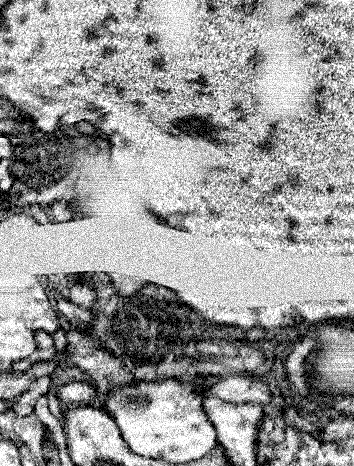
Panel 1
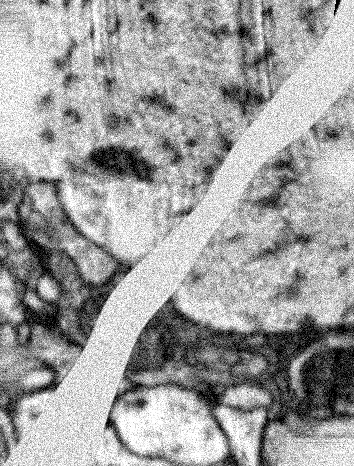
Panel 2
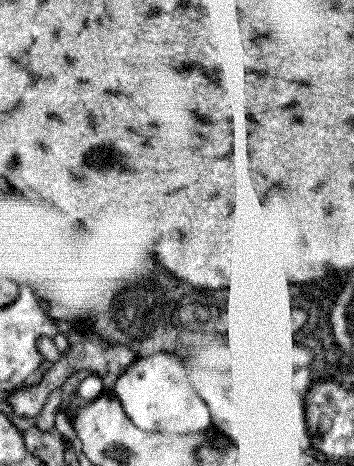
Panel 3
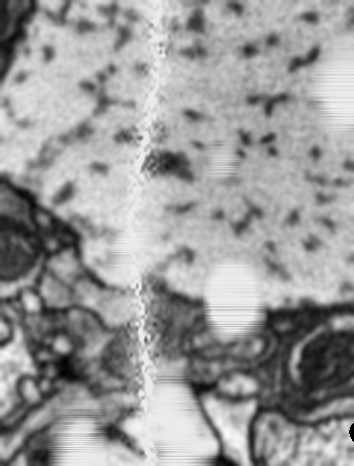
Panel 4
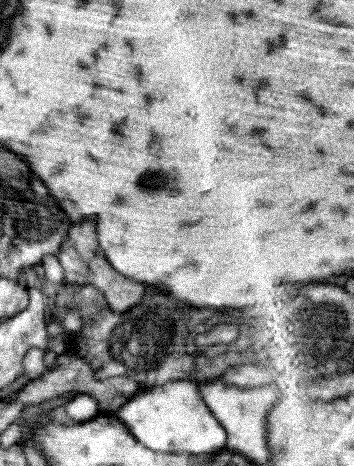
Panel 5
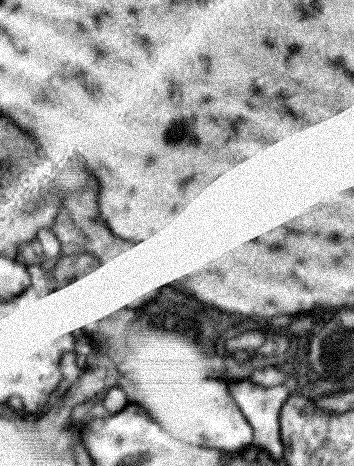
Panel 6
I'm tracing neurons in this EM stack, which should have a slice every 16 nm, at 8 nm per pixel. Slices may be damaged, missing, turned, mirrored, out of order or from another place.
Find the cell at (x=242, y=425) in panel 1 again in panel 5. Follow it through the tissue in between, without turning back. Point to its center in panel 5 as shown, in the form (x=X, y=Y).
(x=240, y=410)

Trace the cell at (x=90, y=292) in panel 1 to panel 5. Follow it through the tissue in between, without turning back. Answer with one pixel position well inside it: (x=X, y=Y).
(x=73, y=324)

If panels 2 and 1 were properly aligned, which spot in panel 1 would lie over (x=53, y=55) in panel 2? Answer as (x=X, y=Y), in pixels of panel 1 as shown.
(x=79, y=24)

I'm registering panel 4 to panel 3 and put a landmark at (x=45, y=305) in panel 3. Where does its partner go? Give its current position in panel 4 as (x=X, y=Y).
(x=36, y=347)

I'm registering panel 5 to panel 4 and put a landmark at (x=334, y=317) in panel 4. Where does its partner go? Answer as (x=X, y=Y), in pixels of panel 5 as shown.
(x=312, y=289)

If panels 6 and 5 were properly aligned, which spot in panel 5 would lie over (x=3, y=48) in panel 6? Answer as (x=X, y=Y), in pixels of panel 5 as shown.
(x=4, y=90)

